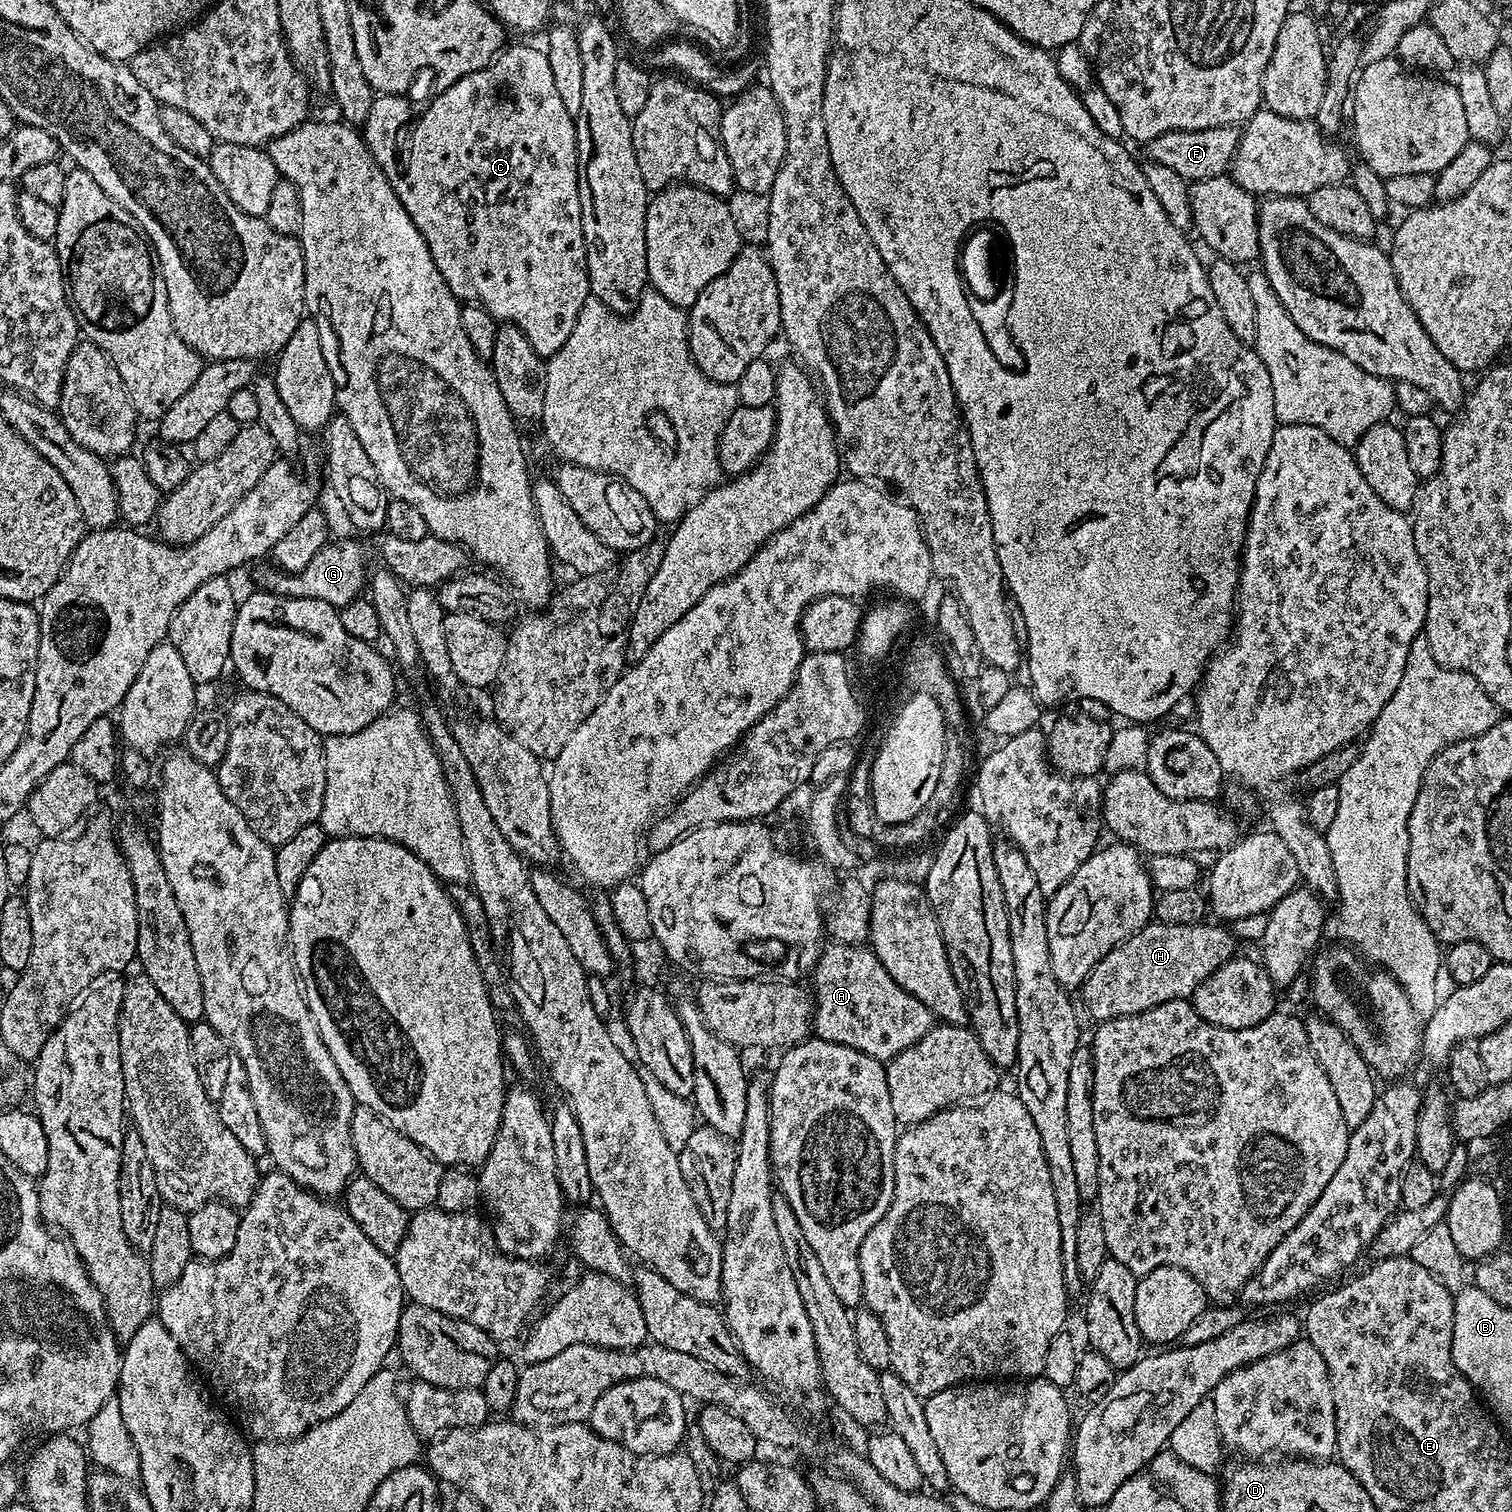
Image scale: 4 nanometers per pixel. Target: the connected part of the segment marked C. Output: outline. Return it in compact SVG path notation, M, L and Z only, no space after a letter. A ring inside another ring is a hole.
M505 47L500 55L482 70L472 72L460 80L456 80L448 88L437 91L432 105L420 116L416 129L412 132L412 145L408 148L408 165L404 168L404 160L400 157L400 144L396 139L400 136L400 100L396 94L380 94L370 106L370 114L362 125L362 135L372 157L376 159L380 169L388 176L394 194L402 202L406 214L418 226L424 235L426 246L430 250L430 258L434 258L434 266L438 266L438 274L450 286L457 300L475 302L485 308L498 322L507 322L518 326L526 334L530 346L542 357L553 356L562 350L562 342L570 338L570 330L574 330L574 322L578 322L578 310L588 300L588 267L586 266L586 246L582 238L582 206L580 205L580 169L576 163L576 121L566 112L562 97L554 86L553 71L547 60L547 51L536 48Z

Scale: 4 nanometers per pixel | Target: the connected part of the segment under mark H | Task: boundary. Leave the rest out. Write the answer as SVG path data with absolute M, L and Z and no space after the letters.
M1149 922L1142 930L1133 932L1122 941L1106 958L1099 960L1090 970L1082 985L1084 1004L1093 1016L1093 1021L1113 1020L1123 1016L1133 1016L1139 1012L1149 1012L1154 1006L1171 1000L1187 1000L1196 991L1197 986L1214 970L1218 970L1227 960L1233 959L1236 940L1219 923L1201 922L1190 926L1170 926L1159 922Z

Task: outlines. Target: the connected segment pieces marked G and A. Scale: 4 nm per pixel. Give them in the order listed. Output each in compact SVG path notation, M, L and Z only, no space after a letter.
M344 540L341 544L329 542L310 560L310 566L301 572L285 572L275 566L267 566L260 572L259 587L266 592L279 596L297 596L298 598L314 598L322 602L330 602L337 610L342 609L357 599L366 588L366 572L364 576L364 552L352 540Z
M829 943L821 951L816 960L814 975L816 975L816 996L814 992L814 1011L812 1013L812 1028L815 1035L826 1042L834 1042L842 1046L850 1046L875 1060L887 1062L892 1060L902 1050L914 1046L934 1026L934 1017L930 1009L922 1006L914 994L902 990L894 978L882 966L882 962L868 946L855 944Z

